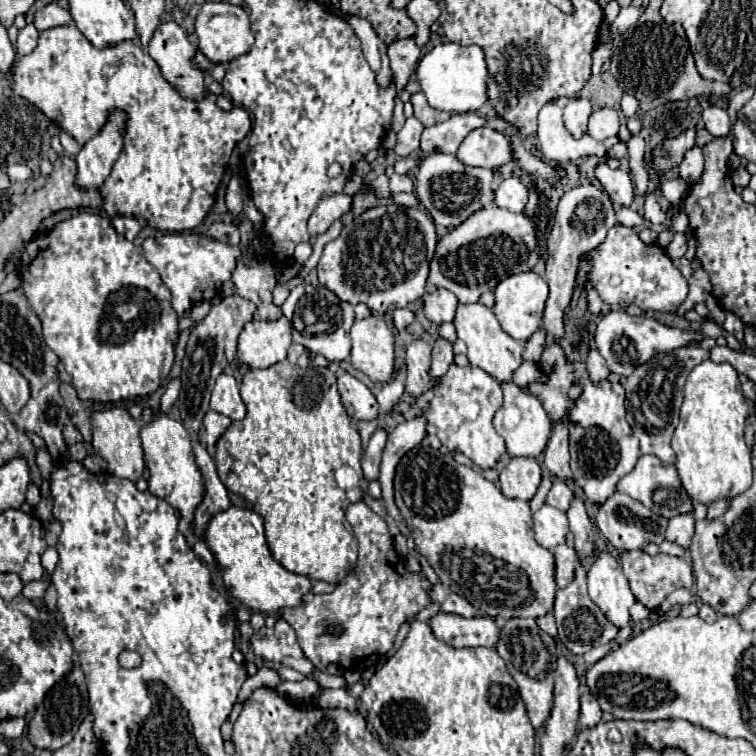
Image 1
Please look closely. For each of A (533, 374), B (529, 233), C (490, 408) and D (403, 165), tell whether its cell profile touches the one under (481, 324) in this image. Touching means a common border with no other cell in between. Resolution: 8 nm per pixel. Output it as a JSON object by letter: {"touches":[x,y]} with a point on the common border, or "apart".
{"A":{"touches":[515,369]},"B":{"touches":[468,303]},"C":{"touches":[486,372]},"D":"apart"}

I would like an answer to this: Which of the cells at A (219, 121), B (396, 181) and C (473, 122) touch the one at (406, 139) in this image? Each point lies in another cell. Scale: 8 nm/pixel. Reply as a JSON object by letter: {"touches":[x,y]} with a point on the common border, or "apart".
{"A":"apart","B":"apart","C":{"touches":[419,140]}}

